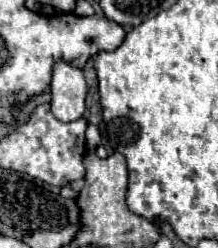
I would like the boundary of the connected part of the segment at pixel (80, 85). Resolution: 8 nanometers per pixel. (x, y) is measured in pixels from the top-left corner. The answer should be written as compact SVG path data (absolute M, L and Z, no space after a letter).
M58 61L52 71L52 113L60 121L74 121L84 115L86 109L86 81L82 75L82 69Z

